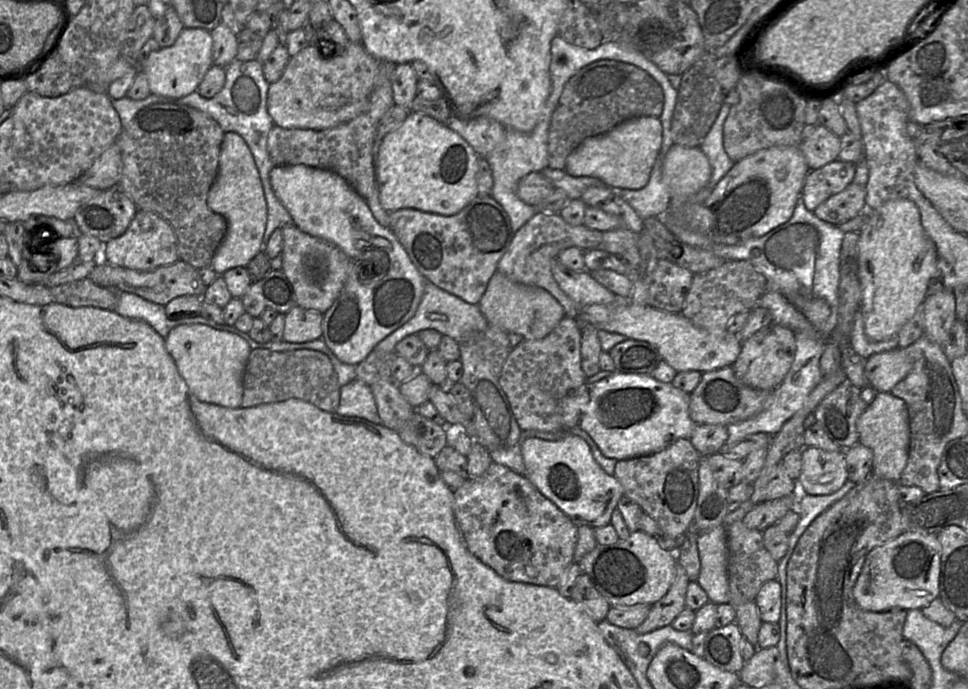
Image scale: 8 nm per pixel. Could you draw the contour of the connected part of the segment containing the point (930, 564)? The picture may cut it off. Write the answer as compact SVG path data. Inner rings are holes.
M907 531L873 548L854 586L859 607L880 612L893 608L922 609L939 597L942 547L936 534Z

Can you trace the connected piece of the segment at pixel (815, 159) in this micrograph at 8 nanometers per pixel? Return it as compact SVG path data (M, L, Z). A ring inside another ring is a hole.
M820 124L807 130L799 147L810 170L821 168L838 159L840 138Z

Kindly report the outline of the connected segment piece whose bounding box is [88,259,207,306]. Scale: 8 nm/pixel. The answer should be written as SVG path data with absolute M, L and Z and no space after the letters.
M181 259L173 264L147 271L134 270L98 261L88 278L99 286L134 293L146 300L164 306L172 299L182 295L202 296L207 287L201 279L199 270Z

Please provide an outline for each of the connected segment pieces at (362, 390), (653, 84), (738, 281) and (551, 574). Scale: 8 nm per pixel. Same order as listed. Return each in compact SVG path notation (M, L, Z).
M358 379L340 389L337 413L343 416L364 418L375 424L382 424L370 386Z
M602 59L581 68L565 83L551 113L547 167L564 170L569 154L585 139L604 134L634 117L659 118L663 106L664 94L660 84L647 71L633 64Z
M726 261L721 266L694 274L682 314L693 324L707 330L727 330L729 319L737 313L751 311L767 291L768 280L746 261Z
M493 461L480 477L464 478L453 471L440 471L440 476L453 491L455 521L468 550L474 556L508 581L557 587L564 571L573 562L578 526L527 477Z

